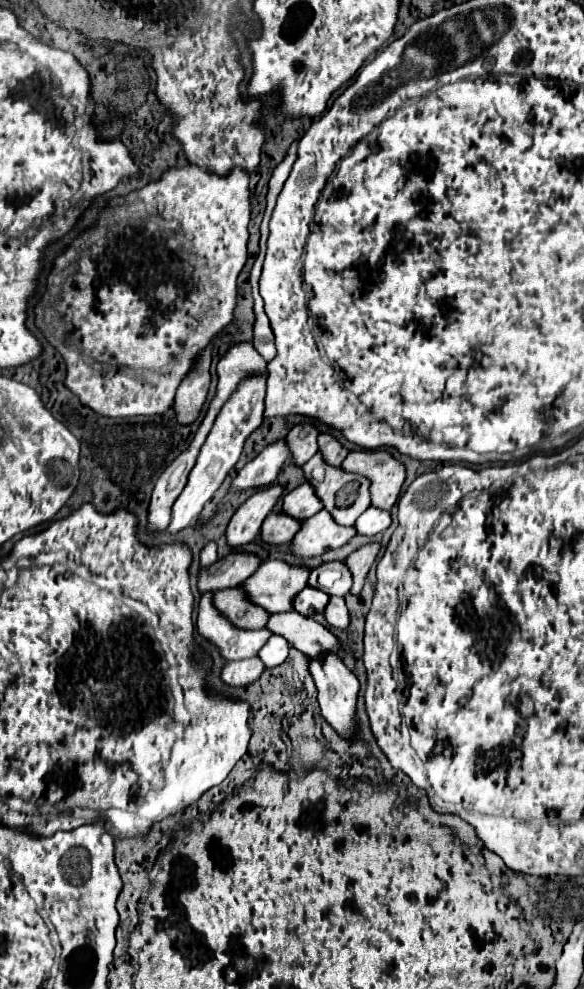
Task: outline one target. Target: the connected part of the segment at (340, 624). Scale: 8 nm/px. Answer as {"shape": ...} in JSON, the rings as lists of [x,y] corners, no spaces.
{"shape":[[[331,596],[327,608],[325,608],[325,618],[331,626],[345,630],[349,626],[349,612],[345,606],[345,598],[341,596]]]}

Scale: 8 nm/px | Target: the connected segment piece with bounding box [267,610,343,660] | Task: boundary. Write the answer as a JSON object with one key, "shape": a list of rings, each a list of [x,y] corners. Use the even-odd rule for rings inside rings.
{"shape":[[[281,612],[271,614],[267,628],[273,634],[285,636],[291,646],[307,654],[309,658],[321,658],[327,652],[335,652],[339,658],[343,654],[341,640],[323,624],[315,622],[313,618],[305,618],[299,612]]]}

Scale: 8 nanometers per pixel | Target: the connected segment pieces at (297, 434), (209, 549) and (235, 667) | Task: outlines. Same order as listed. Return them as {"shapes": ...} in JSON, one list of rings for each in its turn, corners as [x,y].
{"shapes":[[[[311,422],[295,424],[289,430],[287,440],[291,448],[291,458],[297,466],[303,466],[317,452],[317,436],[319,436],[319,430]]],[[[209,542],[201,552],[201,568],[209,568],[213,562],[217,562],[217,546],[215,542]]],[[[259,656],[253,658],[245,658],[245,660],[233,660],[227,662],[223,668],[223,682],[231,684],[231,686],[247,686],[251,682],[255,682],[265,670],[265,664],[261,662]]]]}

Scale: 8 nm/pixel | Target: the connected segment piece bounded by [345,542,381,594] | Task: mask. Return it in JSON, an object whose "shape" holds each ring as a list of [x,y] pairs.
{"shape":[[[371,542],[371,544],[365,544],[361,546],[359,550],[355,550],[347,560],[345,564],[349,566],[351,574],[353,574],[353,588],[351,588],[351,594],[359,594],[363,584],[365,584],[365,578],[367,578],[367,572],[369,568],[375,564],[375,558],[379,554],[379,544],[377,542]]]}

